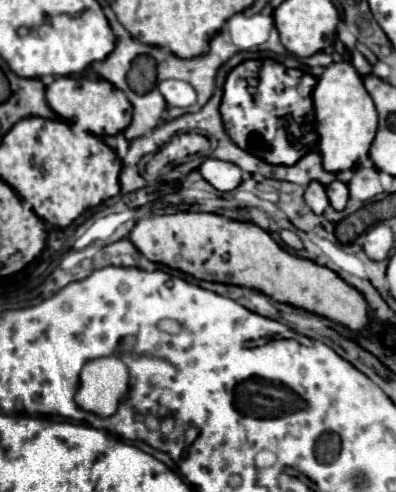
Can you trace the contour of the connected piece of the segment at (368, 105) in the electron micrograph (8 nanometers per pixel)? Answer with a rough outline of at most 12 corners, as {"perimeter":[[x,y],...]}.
{"perimeter":[[349,61],[313,91],[325,171],[353,169],[377,131],[375,103]]}

